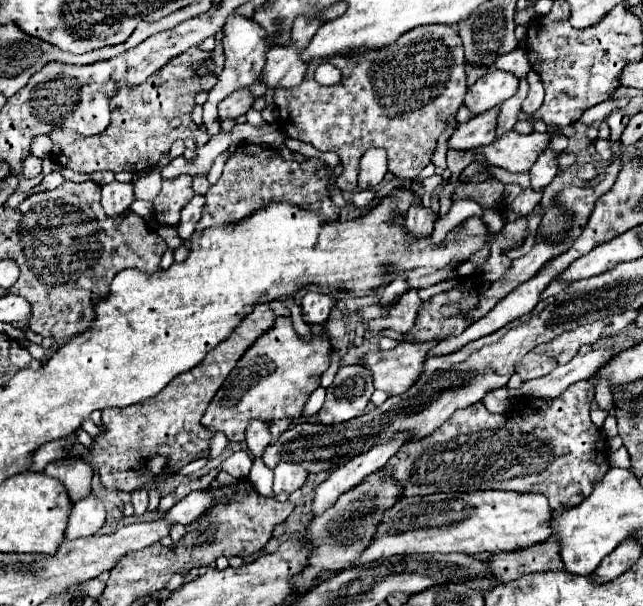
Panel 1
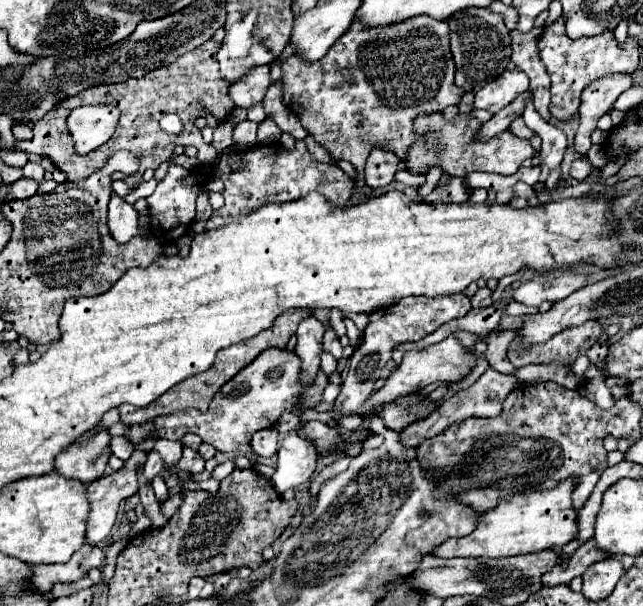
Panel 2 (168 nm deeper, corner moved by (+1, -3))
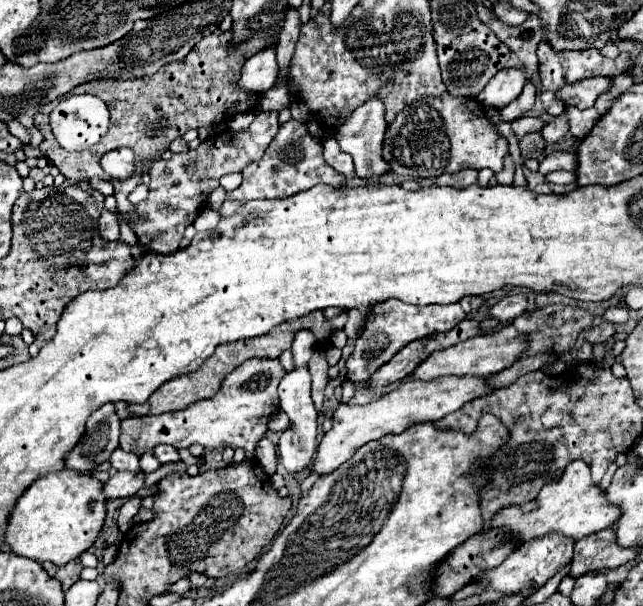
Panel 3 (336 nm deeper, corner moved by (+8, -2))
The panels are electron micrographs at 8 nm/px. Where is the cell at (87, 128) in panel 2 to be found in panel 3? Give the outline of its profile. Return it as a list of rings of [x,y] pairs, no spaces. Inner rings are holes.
[[[73,95],[62,99],[50,113],[50,127],[60,146],[69,152],[84,151],[96,145],[108,131],[108,107],[94,95]]]

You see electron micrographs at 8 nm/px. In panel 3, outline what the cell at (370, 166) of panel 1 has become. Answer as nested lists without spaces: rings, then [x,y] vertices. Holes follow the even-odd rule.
[[[376,97],[372,101],[366,101],[364,105],[360,105],[350,121],[346,121],[346,125],[342,125],[342,129],[336,135],[336,141],[340,145],[340,149],[344,153],[350,153],[354,157],[354,165],[356,165],[356,175],[364,181],[378,181],[382,179],[388,171],[390,165],[388,161],[384,161],[382,157],[382,139],[386,133],[386,121],[384,121],[384,107],[382,101],[378,101]]]

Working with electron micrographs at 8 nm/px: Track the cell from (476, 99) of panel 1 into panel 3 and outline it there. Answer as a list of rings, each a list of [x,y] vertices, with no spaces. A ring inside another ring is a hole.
[[[516,67],[502,69],[488,81],[484,91],[480,91],[476,95],[476,99],[484,107],[502,109],[504,105],[508,105],[510,101],[514,101],[522,93],[522,87],[526,85],[526,81],[528,79],[522,69],[516,69]]]

